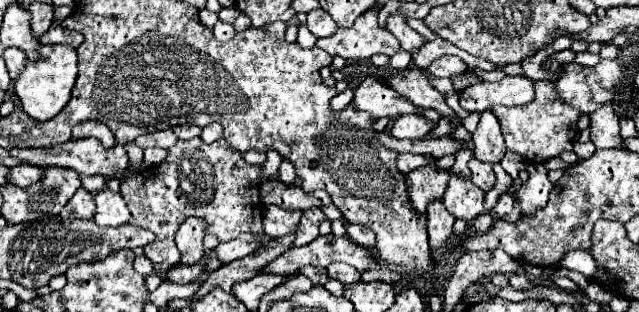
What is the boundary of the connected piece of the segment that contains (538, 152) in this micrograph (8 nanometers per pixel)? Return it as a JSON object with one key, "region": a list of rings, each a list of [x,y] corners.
{"region":[[[547,80],[535,82],[535,100],[527,106],[493,106],[491,110],[501,124],[507,148],[533,164],[543,164],[545,160],[551,160],[561,152],[573,150],[573,140],[577,136],[577,120],[581,112],[573,110],[571,106],[565,106],[565,102],[561,102],[561,96],[555,92],[555,86]]]}

